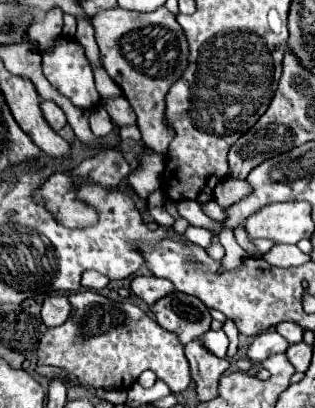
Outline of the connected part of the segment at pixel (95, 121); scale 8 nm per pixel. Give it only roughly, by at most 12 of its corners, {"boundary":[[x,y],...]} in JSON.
{"boundary":[[104,107],[90,111],[90,129],[106,137],[114,129]]}

